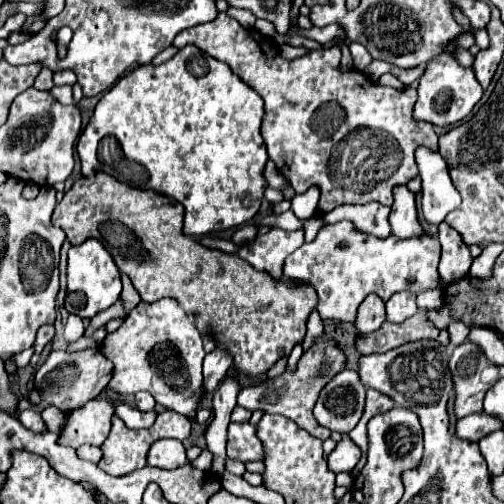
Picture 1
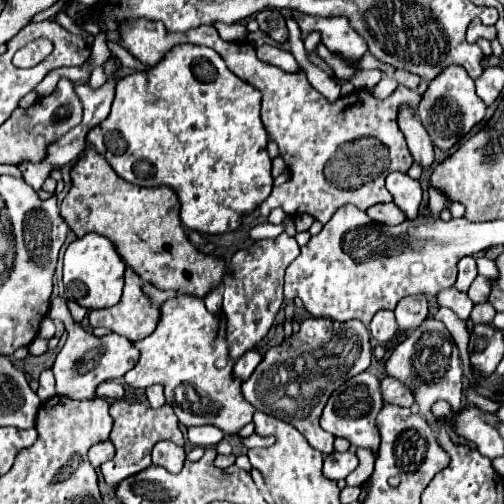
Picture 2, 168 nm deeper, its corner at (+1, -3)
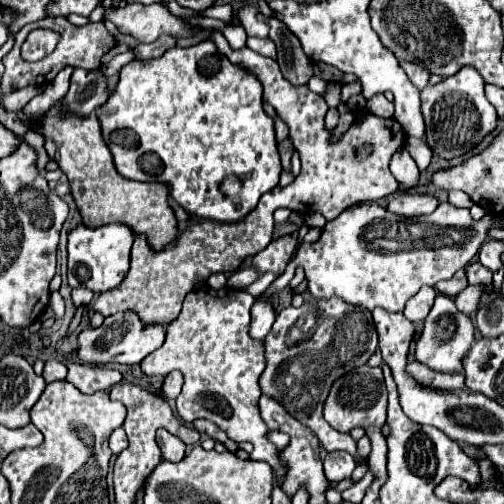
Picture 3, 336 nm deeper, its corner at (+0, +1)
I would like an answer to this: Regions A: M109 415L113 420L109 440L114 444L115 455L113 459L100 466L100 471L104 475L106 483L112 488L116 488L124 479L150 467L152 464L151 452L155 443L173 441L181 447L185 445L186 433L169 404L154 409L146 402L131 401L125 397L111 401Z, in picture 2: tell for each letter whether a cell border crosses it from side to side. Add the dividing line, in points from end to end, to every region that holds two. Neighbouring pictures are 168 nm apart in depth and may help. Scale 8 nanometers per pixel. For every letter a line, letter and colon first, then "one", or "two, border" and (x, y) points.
A: one

